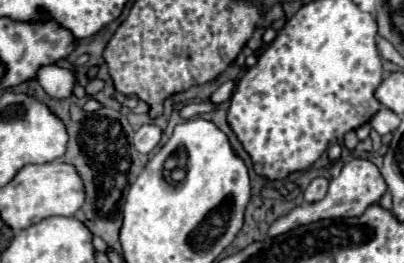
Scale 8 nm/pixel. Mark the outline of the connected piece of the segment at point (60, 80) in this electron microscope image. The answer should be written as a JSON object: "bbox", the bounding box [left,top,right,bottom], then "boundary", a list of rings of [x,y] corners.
{"bbox":[38,65,78,99],"boundary":[[[48,65],[38,71],[38,83],[52,99],[66,99],[74,93],[74,87],[78,83],[78,73],[74,69]]]}

